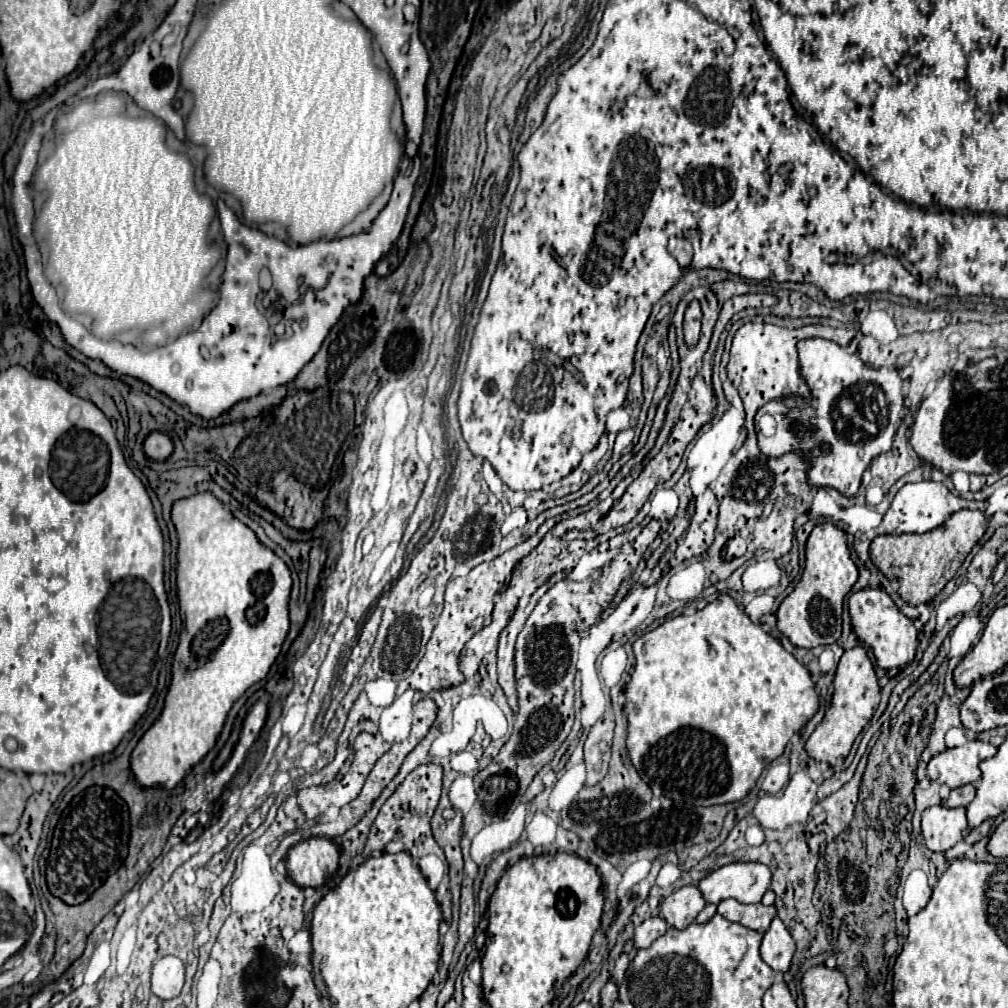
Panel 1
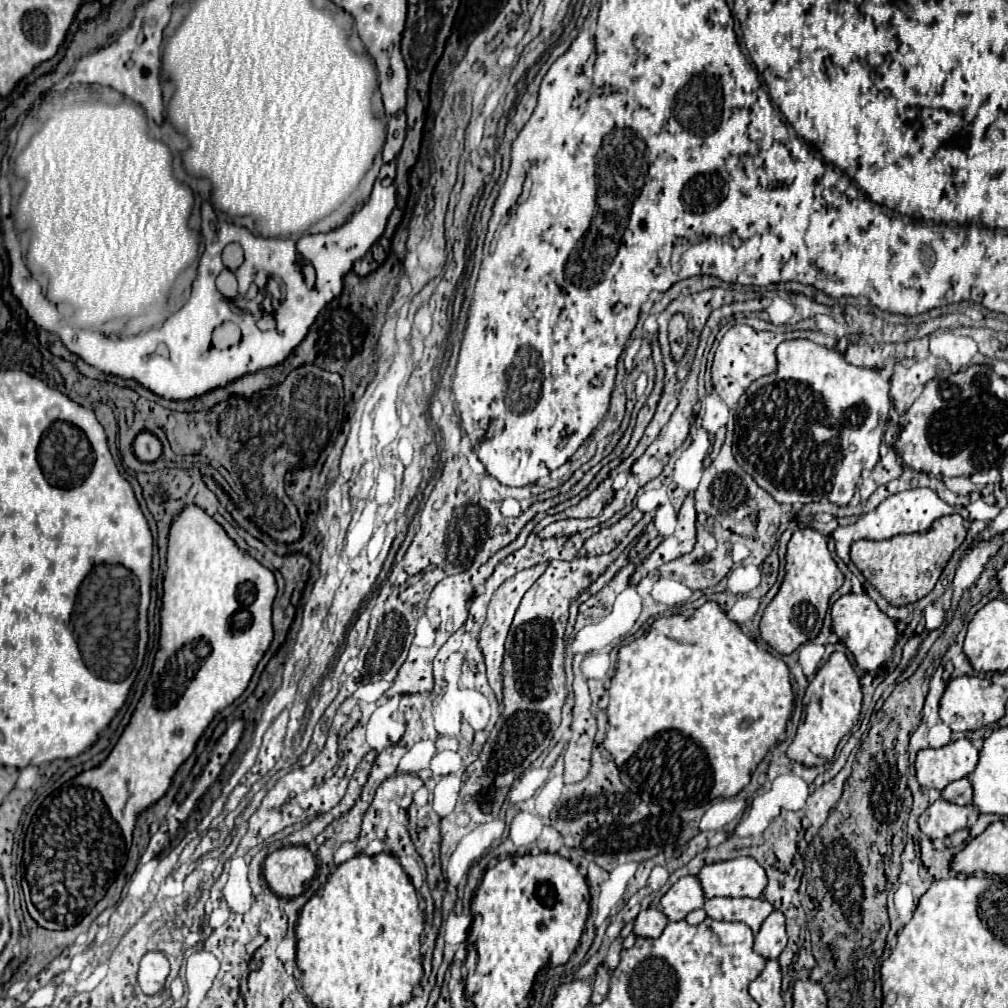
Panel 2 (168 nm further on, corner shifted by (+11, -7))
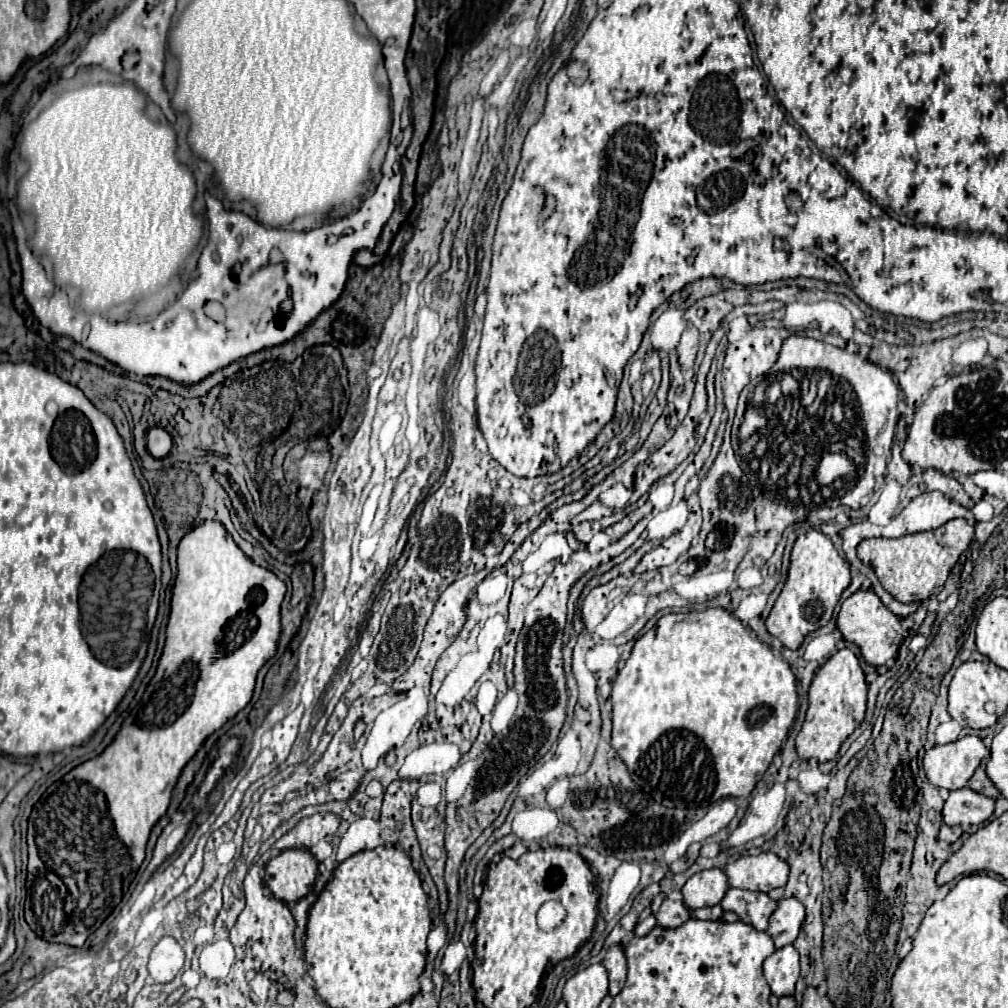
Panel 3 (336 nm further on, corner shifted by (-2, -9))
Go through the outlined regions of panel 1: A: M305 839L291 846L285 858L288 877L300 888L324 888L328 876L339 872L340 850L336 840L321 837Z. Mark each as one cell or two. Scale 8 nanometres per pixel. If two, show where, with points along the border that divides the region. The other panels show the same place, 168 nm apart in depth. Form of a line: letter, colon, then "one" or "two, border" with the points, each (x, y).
A: one

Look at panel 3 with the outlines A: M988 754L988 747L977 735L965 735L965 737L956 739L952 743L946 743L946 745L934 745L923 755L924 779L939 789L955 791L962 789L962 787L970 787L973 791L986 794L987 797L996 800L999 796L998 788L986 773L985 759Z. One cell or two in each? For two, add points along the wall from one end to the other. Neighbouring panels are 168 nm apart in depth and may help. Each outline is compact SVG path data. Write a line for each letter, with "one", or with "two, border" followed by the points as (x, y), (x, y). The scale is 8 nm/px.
A: two, border (984, 762), (971, 775), (967, 786)

